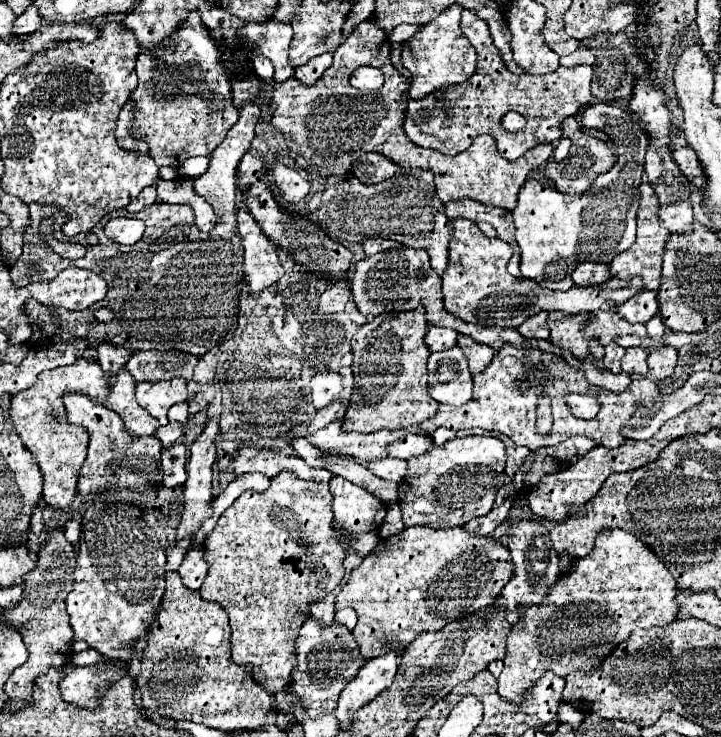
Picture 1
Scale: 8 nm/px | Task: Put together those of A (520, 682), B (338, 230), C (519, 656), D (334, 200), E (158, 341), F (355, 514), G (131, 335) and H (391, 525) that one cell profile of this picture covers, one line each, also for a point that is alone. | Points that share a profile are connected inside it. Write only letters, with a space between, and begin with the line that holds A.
A C
B D
E G
F
H

